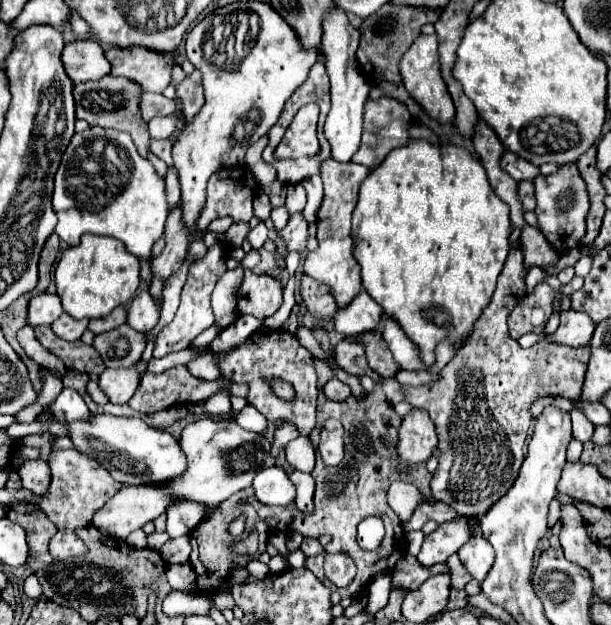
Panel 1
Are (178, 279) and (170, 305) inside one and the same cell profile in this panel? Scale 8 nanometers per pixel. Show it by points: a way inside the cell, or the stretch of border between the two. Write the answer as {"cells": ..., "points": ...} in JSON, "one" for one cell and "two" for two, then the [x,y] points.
{"cells":"one","points":[[171,292]]}

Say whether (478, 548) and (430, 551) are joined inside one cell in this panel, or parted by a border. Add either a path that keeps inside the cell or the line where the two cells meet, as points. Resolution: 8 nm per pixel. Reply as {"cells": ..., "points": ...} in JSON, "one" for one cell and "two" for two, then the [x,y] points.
{"cells":"two","points":[[458,553],[459,550],[463,547],[463,544],[465,544],[465,542],[468,542],[471,539],[471,536],[474,534],[474,531],[476,529]]}

